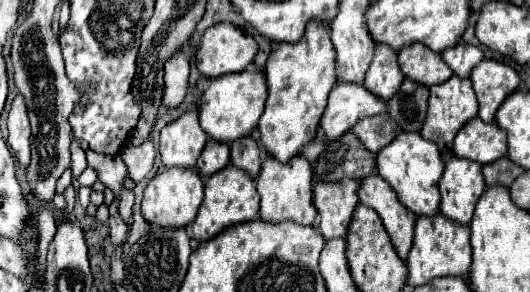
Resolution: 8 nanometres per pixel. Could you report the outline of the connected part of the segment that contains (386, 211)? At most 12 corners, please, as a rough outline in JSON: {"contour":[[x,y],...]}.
{"contour":[[377,174],[361,182],[359,200],[381,216],[407,262],[417,216],[399,204]]}

